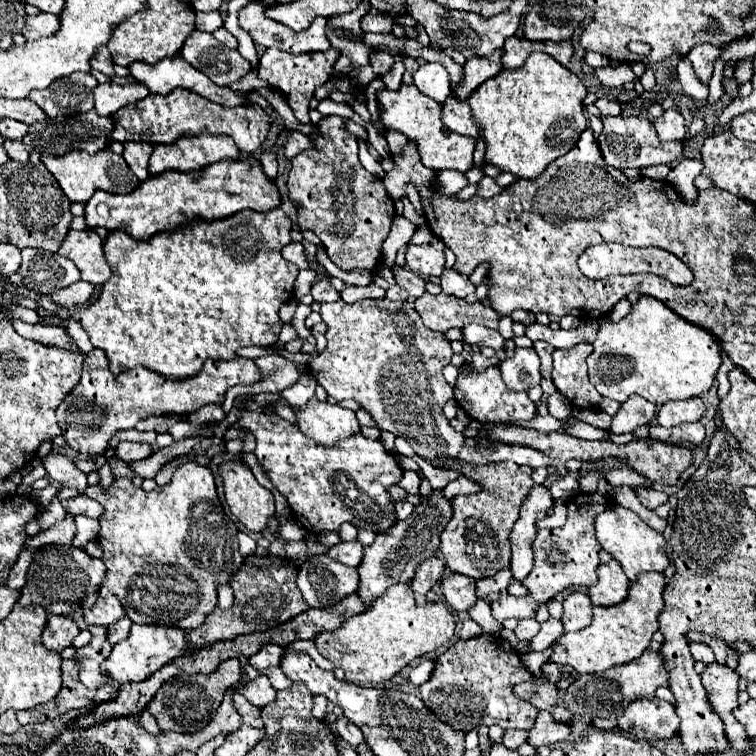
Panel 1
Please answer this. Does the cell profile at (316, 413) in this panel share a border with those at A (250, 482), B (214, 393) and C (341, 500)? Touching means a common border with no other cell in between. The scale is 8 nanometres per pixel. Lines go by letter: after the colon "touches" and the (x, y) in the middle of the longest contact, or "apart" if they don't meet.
A: apart
B: apart
C: touches (319, 441)

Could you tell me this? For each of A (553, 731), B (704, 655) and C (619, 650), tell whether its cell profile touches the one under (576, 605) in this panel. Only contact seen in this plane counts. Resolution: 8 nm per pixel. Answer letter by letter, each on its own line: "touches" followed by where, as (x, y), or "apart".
A: apart
B: apart
C: touches (585, 626)

